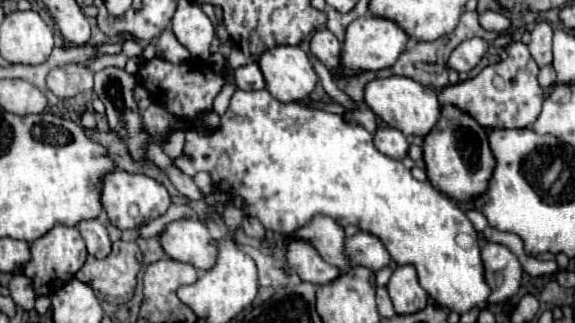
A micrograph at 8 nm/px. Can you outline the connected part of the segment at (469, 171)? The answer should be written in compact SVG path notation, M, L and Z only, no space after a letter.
M442 105L440 119L424 137L424 161L430 183L452 199L466 201L482 195L494 171L494 155L488 147L488 131L456 105Z

